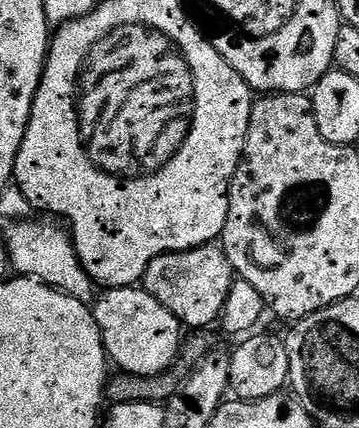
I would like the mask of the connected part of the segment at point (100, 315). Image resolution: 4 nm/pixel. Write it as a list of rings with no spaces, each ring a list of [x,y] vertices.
[[[142,287],[108,289],[98,294],[93,305],[95,322],[101,331],[103,348],[124,373],[154,377],[175,362],[181,344],[181,326],[164,305]]]

